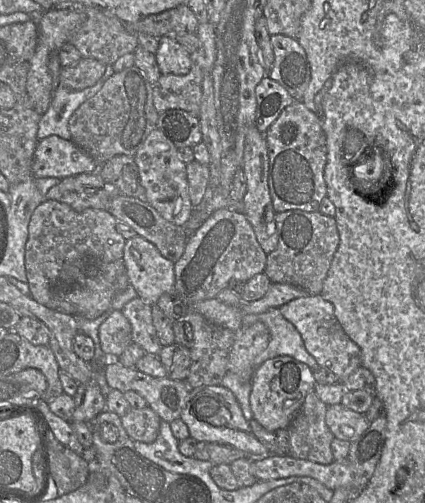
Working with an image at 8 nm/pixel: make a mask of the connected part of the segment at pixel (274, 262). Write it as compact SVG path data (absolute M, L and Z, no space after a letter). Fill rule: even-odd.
M287 210L274 215L278 245L267 255L264 273L272 283L286 283L320 294L339 245L339 232L334 217L320 211Z

